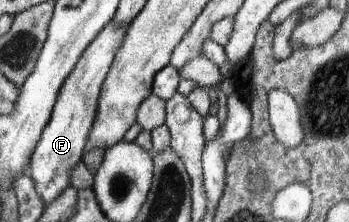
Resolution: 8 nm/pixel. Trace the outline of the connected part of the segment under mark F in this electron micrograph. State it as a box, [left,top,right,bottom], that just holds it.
[30,19,128,206]

